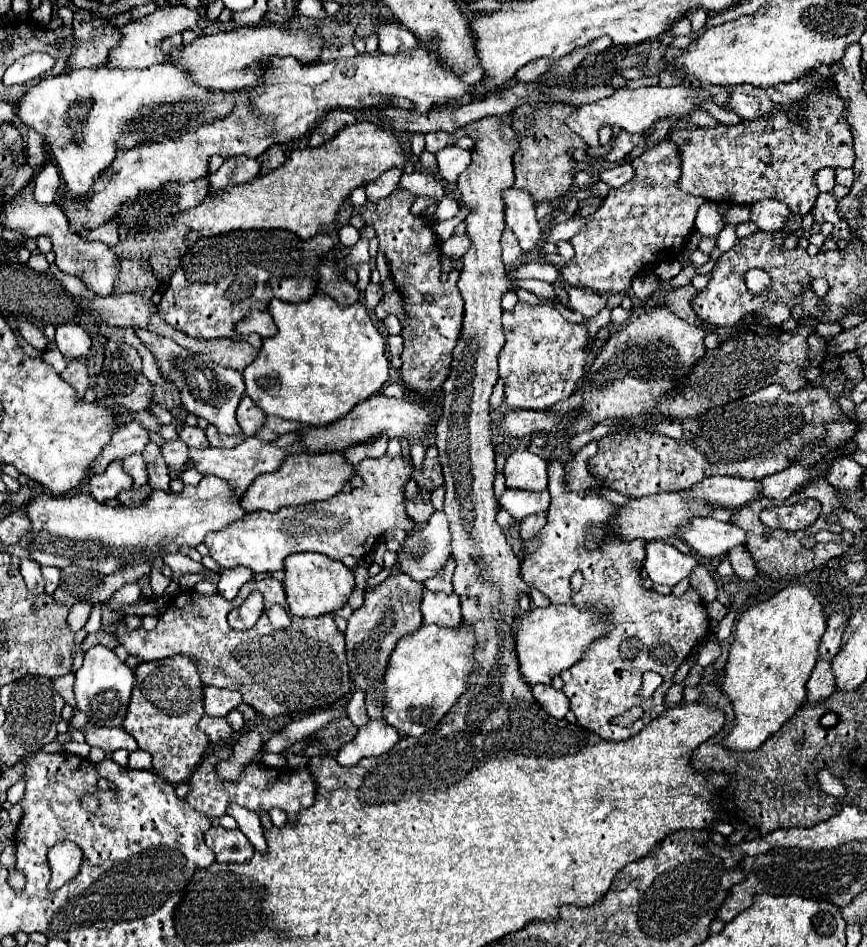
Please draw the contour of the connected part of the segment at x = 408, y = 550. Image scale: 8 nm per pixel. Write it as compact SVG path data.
M442 510L434 512L424 530L414 530L400 544L396 552L398 570L418 582L436 576L452 556L450 540L448 522Z

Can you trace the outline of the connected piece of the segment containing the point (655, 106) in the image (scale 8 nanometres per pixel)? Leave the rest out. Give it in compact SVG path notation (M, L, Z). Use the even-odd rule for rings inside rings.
M648 86L648 88L618 88L616 94L608 96L608 98L602 98L598 102L592 102L592 104L584 104L580 108L576 108L564 122L570 130L574 130L578 136L584 138L584 142L590 146L590 148L598 148L600 142L598 142L598 130L602 126L618 126L622 130L628 130L632 134L640 134L640 132L646 132L652 122L664 118L664 116L684 116L688 114L690 110L696 110L696 100L704 100L704 98L710 98L710 94L702 88L694 90L690 86L672 86L672 88L662 88L662 86Z

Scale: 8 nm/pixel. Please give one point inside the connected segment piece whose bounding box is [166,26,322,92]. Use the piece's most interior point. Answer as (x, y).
(219, 62)

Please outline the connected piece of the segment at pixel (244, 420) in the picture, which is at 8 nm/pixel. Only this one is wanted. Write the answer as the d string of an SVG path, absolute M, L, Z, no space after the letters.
M244 394L238 404L238 410L236 410L236 420L246 436L254 436L256 430L260 428L260 424L264 424L266 414L250 400L248 394Z

